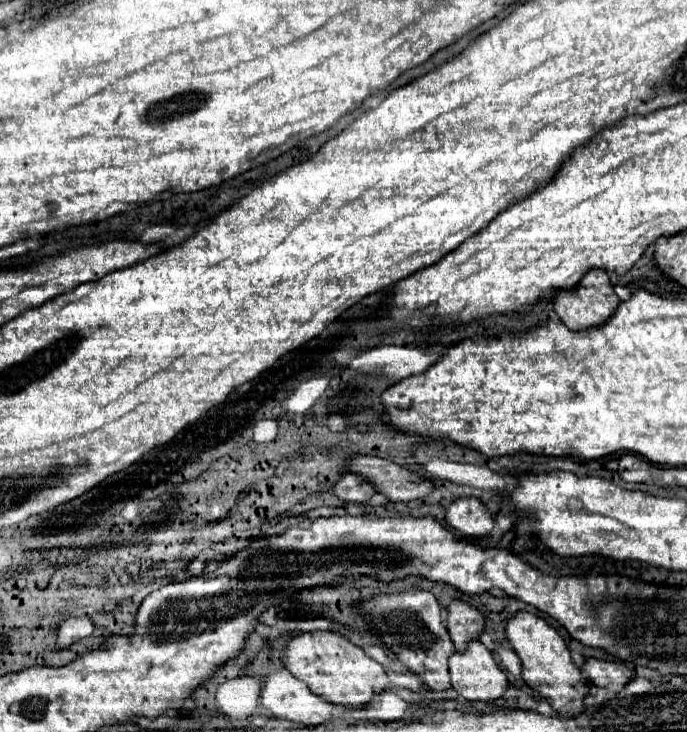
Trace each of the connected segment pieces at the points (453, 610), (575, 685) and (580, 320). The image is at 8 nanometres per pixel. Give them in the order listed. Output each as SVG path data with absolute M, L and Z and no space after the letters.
M454 600L448 606L448 632L456 650L466 650L466 644L478 640L484 632L484 616L476 608Z
M518 612L508 624L506 624L506 634L516 650L516 654L522 660L522 680L538 692L544 700L550 702L550 706L560 714L560 716L578 716L586 708L584 698L588 696L588 682L584 680L582 672L578 666L572 662L570 652L560 638L560 634L548 626L546 620L530 614L530 612Z
M604 270L586 274L576 290L558 292L554 310L570 330L588 330L604 324L618 308L610 278Z

